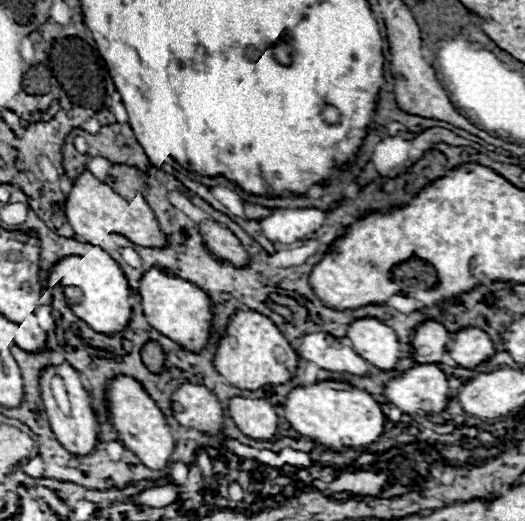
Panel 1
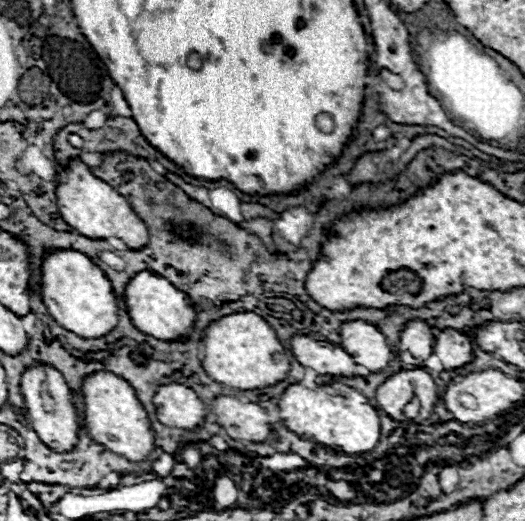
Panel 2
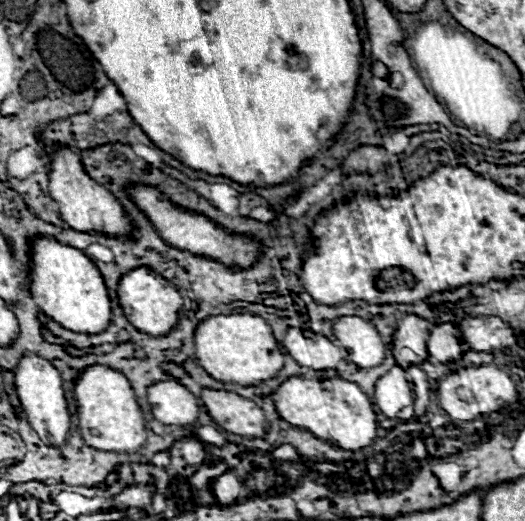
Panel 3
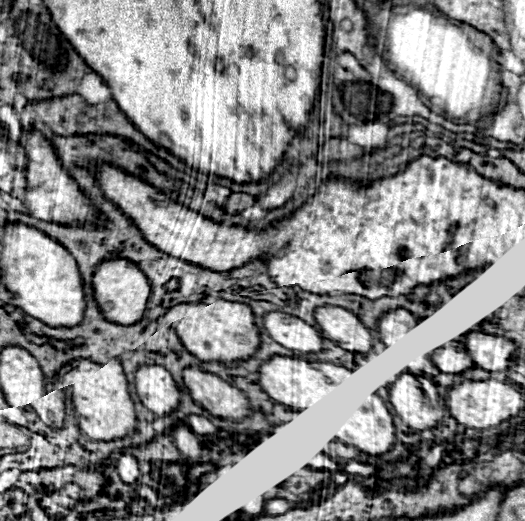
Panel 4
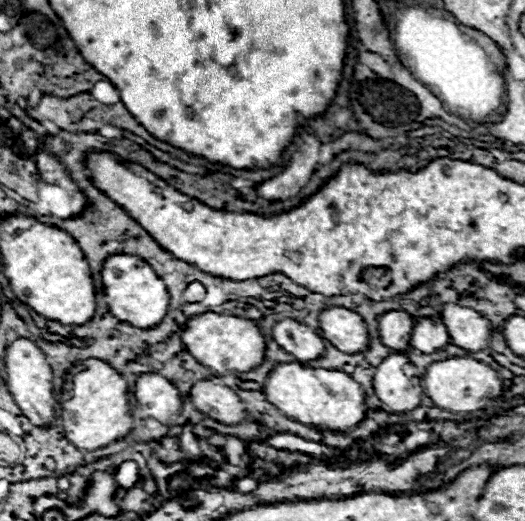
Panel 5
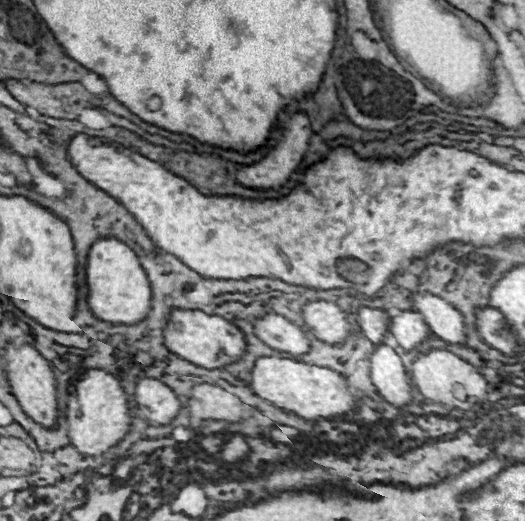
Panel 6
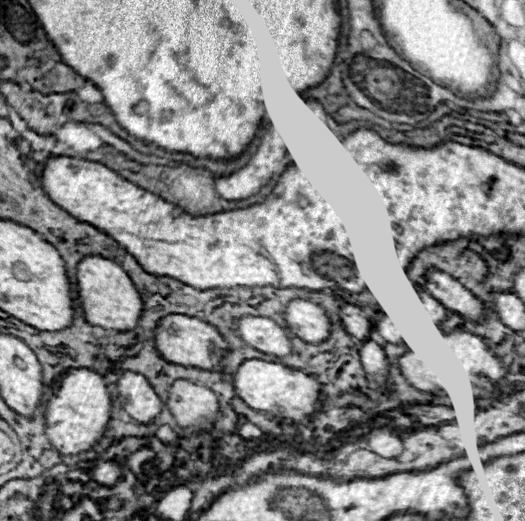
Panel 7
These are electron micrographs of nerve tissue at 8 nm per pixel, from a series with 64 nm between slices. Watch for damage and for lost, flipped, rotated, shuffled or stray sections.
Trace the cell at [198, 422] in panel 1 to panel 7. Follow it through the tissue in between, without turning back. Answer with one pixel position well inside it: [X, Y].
[137, 397]

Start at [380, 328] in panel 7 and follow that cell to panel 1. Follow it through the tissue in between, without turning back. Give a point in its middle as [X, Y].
[472, 349]

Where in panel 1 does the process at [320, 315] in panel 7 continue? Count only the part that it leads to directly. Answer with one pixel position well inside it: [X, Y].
[375, 342]

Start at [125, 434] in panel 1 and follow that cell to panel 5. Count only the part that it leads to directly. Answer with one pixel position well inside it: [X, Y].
[96, 412]

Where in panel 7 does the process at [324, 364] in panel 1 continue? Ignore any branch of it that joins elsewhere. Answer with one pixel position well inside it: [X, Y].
[263, 334]

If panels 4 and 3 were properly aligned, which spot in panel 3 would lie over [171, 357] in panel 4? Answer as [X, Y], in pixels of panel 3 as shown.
[185, 373]

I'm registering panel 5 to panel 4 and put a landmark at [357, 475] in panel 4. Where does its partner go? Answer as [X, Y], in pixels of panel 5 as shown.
[323, 461]

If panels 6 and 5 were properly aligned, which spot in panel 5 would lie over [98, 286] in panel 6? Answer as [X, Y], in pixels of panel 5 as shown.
[108, 288]

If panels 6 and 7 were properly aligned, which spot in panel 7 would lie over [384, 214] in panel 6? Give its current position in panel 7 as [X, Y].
[413, 206]

